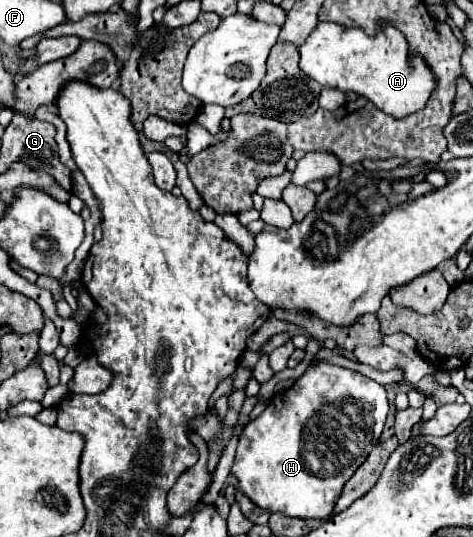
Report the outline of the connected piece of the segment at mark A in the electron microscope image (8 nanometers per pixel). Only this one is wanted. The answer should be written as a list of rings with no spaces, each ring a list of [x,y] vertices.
[[[319,23],[299,47],[299,67],[323,87],[355,91],[375,103],[377,109],[393,117],[405,117],[425,107],[435,89],[429,67],[419,57],[409,57],[405,37],[391,25],[373,39],[363,29],[349,29],[337,23]]]

